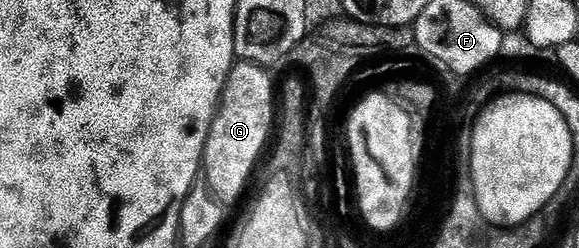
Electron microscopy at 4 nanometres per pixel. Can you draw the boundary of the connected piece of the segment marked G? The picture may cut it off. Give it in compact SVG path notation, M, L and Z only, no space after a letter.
M252 61L232 65L231 73L223 84L219 107L211 121L207 146L203 148L201 173L211 196L227 207L246 191L247 180L267 145L267 132L273 129L277 93L271 90L271 77L267 73L270 72L264 66L255 65Z

